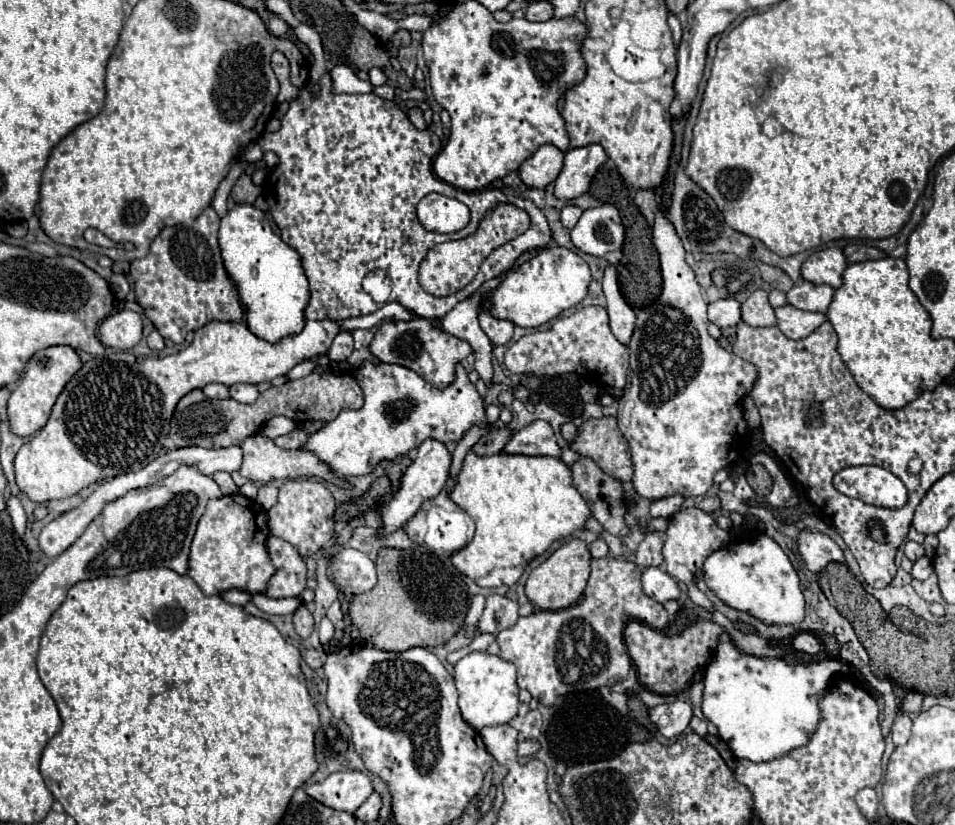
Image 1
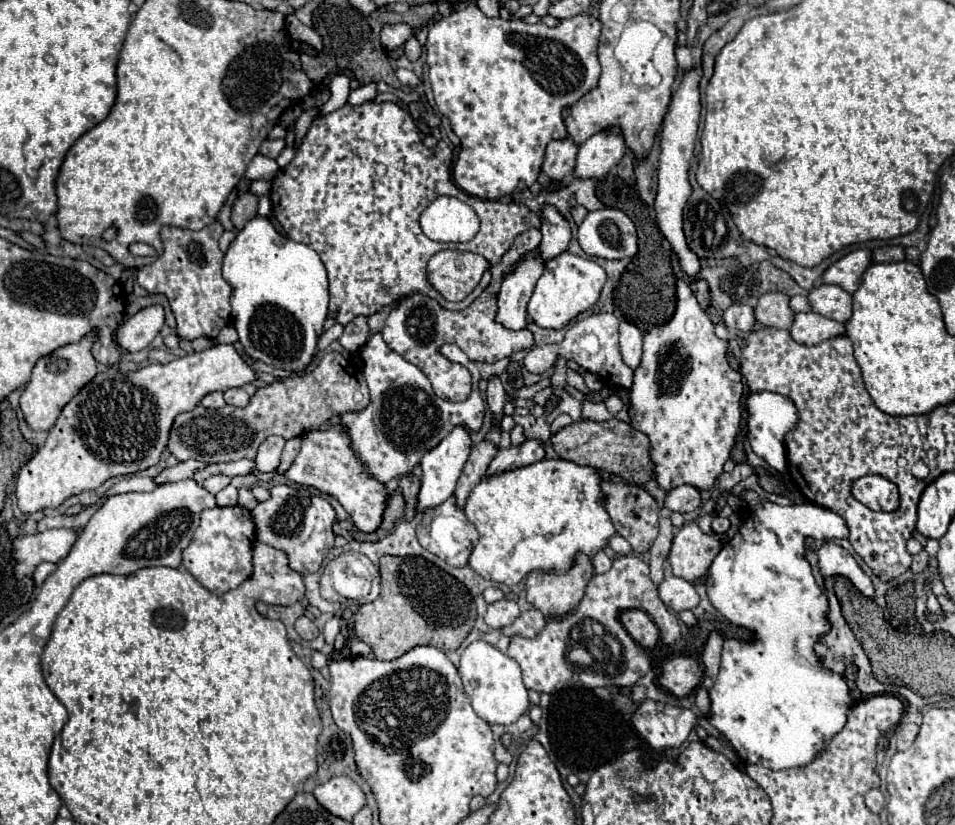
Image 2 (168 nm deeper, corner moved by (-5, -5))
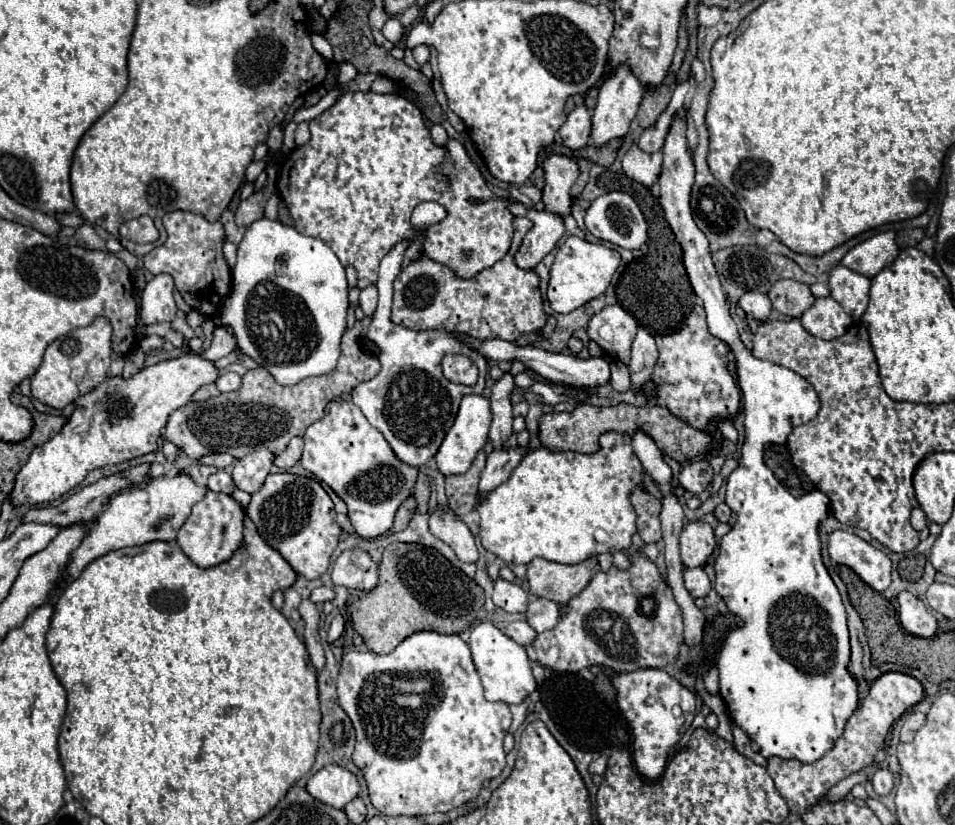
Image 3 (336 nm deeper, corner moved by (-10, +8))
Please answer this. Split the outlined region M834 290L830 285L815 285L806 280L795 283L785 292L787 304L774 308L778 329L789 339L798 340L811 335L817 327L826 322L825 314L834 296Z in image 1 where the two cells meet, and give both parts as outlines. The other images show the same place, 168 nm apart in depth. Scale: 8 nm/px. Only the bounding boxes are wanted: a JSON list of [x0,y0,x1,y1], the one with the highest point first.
[[785,280,834,313],[774,304,826,339]]

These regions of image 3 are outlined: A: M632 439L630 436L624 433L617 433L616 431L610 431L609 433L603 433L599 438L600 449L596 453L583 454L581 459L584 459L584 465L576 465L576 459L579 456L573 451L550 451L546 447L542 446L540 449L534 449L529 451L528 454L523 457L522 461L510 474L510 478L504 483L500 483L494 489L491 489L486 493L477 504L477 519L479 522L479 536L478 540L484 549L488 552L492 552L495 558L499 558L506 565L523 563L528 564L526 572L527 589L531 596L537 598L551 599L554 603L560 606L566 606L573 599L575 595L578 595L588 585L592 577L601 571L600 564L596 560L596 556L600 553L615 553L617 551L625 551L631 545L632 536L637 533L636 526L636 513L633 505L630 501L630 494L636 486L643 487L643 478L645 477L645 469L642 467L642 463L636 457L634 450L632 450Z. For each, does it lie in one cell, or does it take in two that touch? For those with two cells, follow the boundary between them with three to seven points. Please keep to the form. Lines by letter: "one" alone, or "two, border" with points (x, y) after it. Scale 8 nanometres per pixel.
A: two, border (595, 556), (590, 556), (572, 564), (535, 557), (528, 564)

